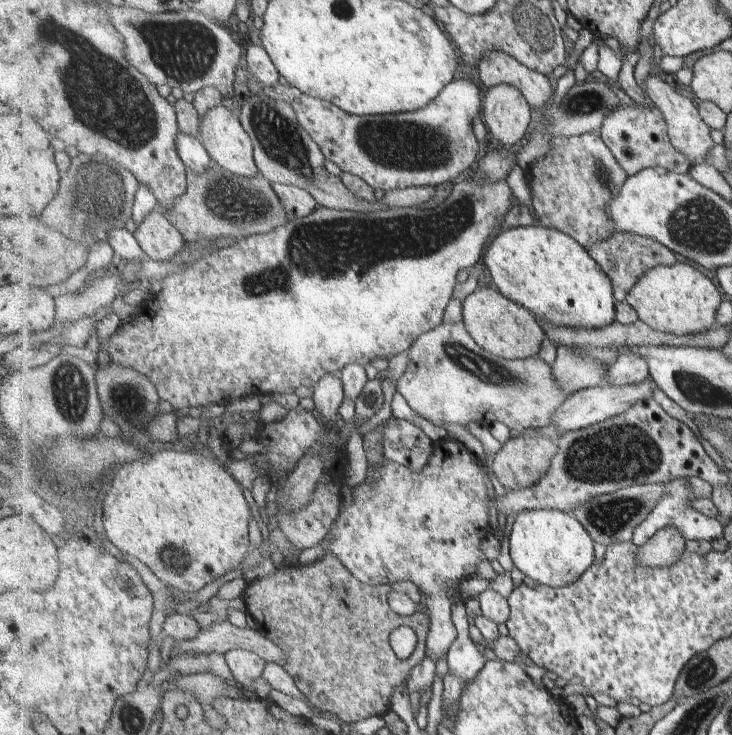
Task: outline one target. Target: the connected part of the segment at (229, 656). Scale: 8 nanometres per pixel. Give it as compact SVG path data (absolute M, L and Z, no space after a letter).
M235 648L225 654L229 667L235 674L235 682L241 688L242 699L261 700L255 690L247 690L259 676L263 676L263 670L267 662L252 651Z

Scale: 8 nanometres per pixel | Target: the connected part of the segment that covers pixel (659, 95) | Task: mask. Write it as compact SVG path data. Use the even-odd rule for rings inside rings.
M649 76L644 82L647 97L656 108L663 112L663 118L667 122L667 134L671 138L671 144L675 149L685 154L692 166L705 164L705 154L715 145L711 138L711 126L701 117L700 108L695 106L693 99L679 94L676 88L671 88L661 76Z

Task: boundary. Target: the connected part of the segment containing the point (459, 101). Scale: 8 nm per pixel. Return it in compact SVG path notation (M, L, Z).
M248 72L248 76L248 90L251 92L251 97L271 96L274 100L283 100L291 104L293 110L297 112L299 124L313 136L313 140L319 144L329 161L335 163L342 171L363 178L373 189L382 190L385 194L388 191L415 186L435 187L445 182L451 183L465 170L469 171L471 166L477 163L479 152L484 150L473 132L473 120L479 117L481 112L481 90L467 75L463 80L447 84L441 94L431 104L427 104L426 108L402 114L371 116L351 115L330 101L304 94L299 88L285 84L283 78L275 86L263 86L251 76L251 72Z

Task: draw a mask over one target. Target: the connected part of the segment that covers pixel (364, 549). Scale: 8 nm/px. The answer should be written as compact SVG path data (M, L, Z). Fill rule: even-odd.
M445 438L435 443L434 448L429 464L421 472L415 472L393 460L381 464L373 476L367 472L366 480L353 487L353 500L343 506L339 519L331 527L327 536L327 551L335 552L339 560L364 584L379 585L404 580L421 588L431 618L426 656L431 656L436 662L444 654L448 656L458 636L454 626L453 604L449 594L445 592L447 586L439 576L463 576L471 572L475 574L475 564L479 566L479 562L483 562L485 558L481 544L490 532L489 512L493 502L485 468L461 442ZM455 564L459 564L461 570L455 570Z

